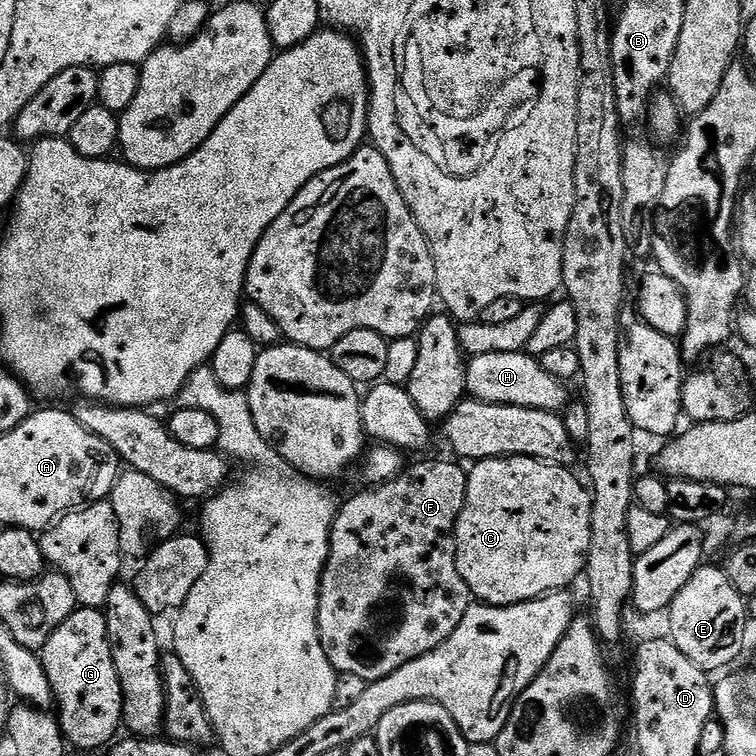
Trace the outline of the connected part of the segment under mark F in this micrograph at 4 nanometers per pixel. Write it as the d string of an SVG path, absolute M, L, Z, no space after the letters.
M424 460L421 464L409 463L403 472L399 472L393 480L385 484L360 490L357 496L352 496L343 505L339 505L336 517L332 519L332 533L330 534L330 546L328 547L328 563L324 565L324 573L320 579L320 601L318 602L318 630L320 631L320 645L326 654L326 658L336 669L337 673L358 674L358 678L367 680L381 680L386 674L394 674L406 662L414 662L422 654L434 650L462 622L470 603L470 593L466 582L458 574L456 569L456 554L454 551L454 533L456 519L466 498L466 486L468 485L468 472L460 469L458 465L451 464L448 460Z

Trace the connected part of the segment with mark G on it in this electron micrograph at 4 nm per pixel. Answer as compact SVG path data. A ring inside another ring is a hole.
M77 607L76 612L70 614L70 618L66 618L66 622L62 622L62 626L58 626L58 630L54 630L54 634L50 634L46 646L40 649L38 655L40 658L40 665L44 668L46 678L52 687L54 708L58 713L60 732L64 735L65 741L67 741L71 747L73 744L74 747L81 748L84 752L90 752L94 748L100 747L103 749L105 746L111 745L113 741L117 739L118 733L116 733L116 731L121 731L124 711L122 710L122 686L118 682L118 670L114 670L114 654L110 654L110 638L106 630L106 618L104 617L103 611L99 608Z

